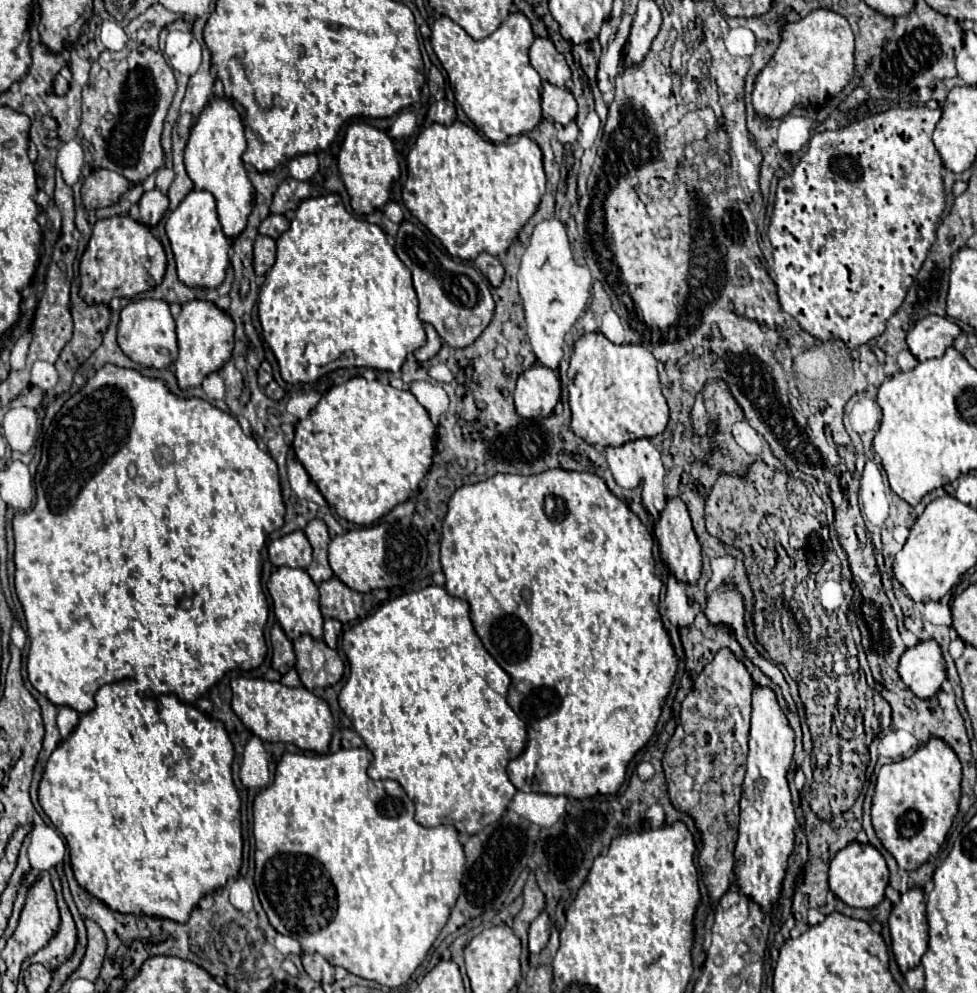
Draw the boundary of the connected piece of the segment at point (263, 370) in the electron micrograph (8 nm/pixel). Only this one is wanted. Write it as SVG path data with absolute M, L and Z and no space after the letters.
M263 361L258 370L258 383L262 388L265 388L272 380L272 367L267 361Z

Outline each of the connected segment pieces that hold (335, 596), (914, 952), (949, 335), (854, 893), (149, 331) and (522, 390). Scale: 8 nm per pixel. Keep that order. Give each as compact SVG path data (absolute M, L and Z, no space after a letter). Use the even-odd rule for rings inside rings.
M334 576L320 584L320 608L324 618L336 618L342 624L348 624L364 616L372 608L372 600Z
M910 888L890 912L892 952L902 972L920 964L928 948L928 920L922 888Z
M930 314L930 316L914 322L908 328L906 342L908 342L910 352L920 362L924 362L930 358L940 358L958 334L960 334L960 328L956 322Z
M850 842L832 858L828 876L830 890L848 906L874 908L884 900L884 890L888 886L888 866L884 856L872 844Z
M144 298L136 302L128 302L128 306L120 312L118 322L118 344L134 362L152 366L152 368L166 368L170 366L178 356L178 342L174 332L174 318L170 314L166 300L154 300ZM162 350L168 350L168 354L162 354Z
M536 362L518 376L514 404L524 418L546 418L560 400L560 392L558 372Z

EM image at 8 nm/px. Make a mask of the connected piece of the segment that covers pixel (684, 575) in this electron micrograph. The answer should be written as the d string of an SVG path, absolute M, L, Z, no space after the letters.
M670 498L664 512L660 514L658 522L656 522L656 530L654 530L660 550L662 550L662 558L666 560L668 568L672 570L672 574L676 576L676 580L694 586L700 578L700 570L702 570L702 558L700 558L700 544L698 538L694 534L692 528L692 520L690 514L686 510L686 504L680 498Z

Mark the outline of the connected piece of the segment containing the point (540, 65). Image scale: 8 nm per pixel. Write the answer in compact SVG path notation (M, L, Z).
M536 38L530 48L530 62L534 70L548 80L552 86L566 86L566 82L572 78L572 72L566 64L566 58L554 48L554 44L548 38Z

